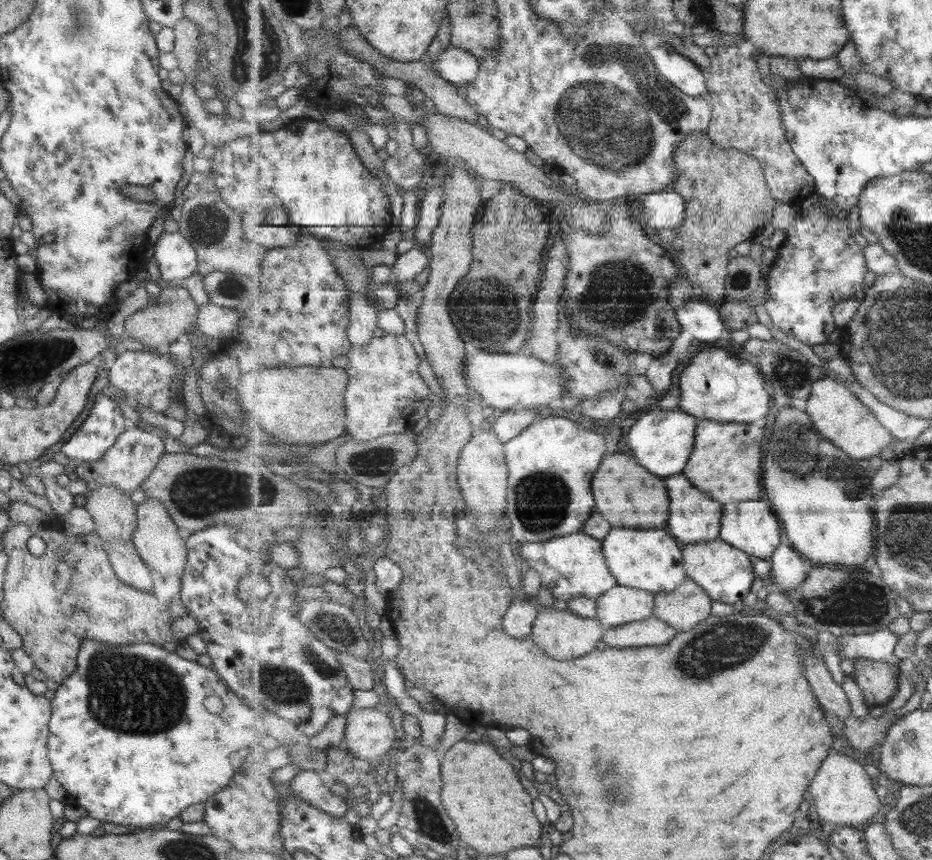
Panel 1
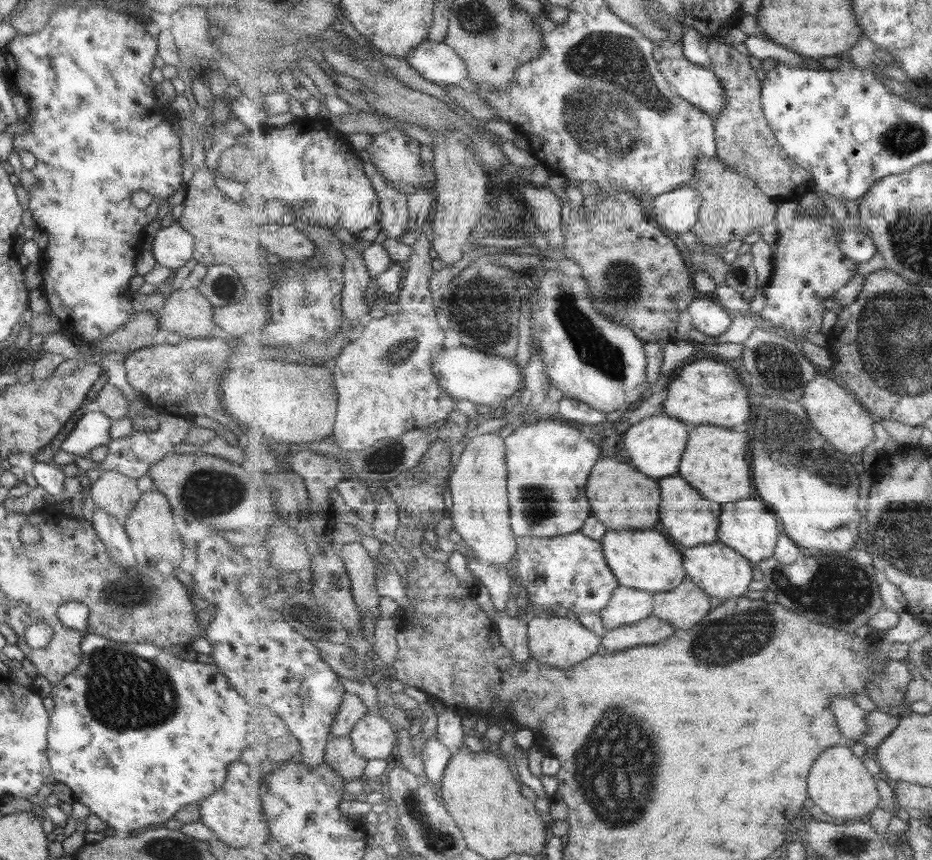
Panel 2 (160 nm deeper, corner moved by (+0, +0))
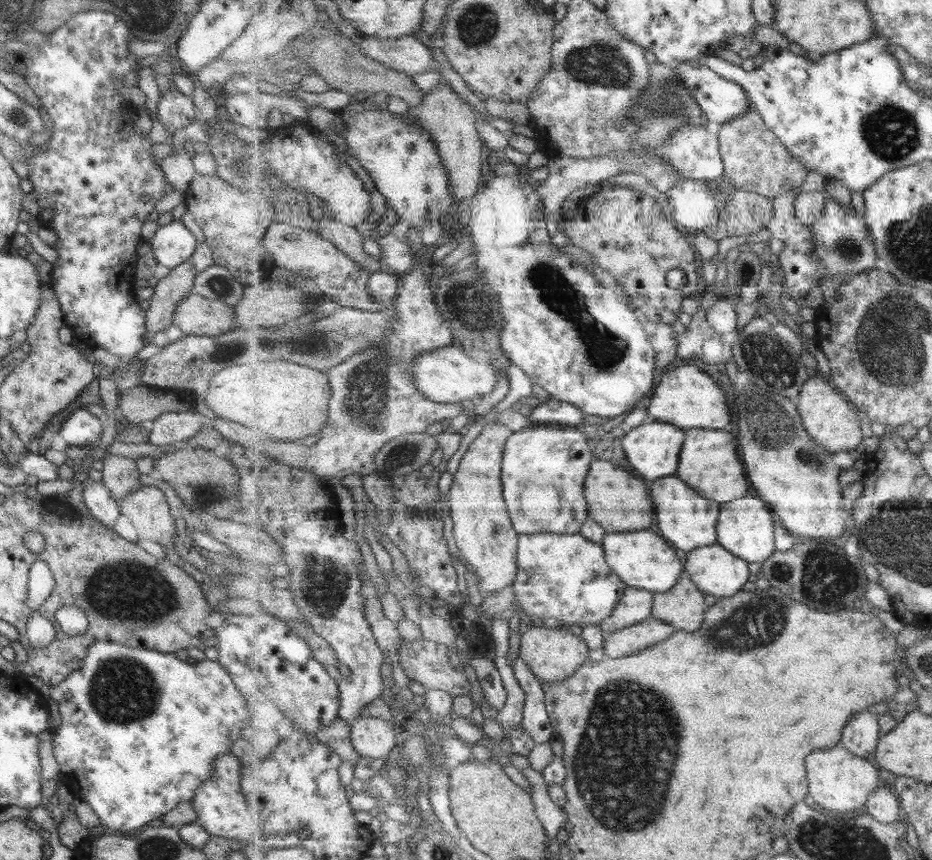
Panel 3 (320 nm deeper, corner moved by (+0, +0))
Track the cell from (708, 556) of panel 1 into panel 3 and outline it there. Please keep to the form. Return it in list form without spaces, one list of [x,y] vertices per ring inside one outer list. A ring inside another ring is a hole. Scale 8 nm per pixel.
[[[719,543],[686,554],[685,570],[706,594],[735,596],[751,578],[749,562],[729,552]]]

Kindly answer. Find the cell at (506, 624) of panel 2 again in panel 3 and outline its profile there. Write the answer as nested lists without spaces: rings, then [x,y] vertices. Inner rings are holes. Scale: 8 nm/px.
[[[517,652],[517,658],[513,661],[513,668],[526,693],[526,704],[524,706],[524,717],[522,726],[526,728],[526,731],[533,737],[536,744],[543,744],[551,740],[551,734],[553,734],[554,728],[545,705],[545,692],[542,687],[542,682],[535,676],[535,673],[531,670],[528,662],[520,657],[520,653]]]

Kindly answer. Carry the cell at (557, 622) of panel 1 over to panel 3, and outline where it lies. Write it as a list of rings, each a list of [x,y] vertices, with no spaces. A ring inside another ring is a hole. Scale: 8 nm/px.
[[[540,624],[537,627],[531,626],[521,635],[519,653],[542,683],[561,682],[573,676],[578,668],[589,660],[589,649],[589,645],[579,635],[578,630],[570,629],[569,632],[566,629],[551,630]]]

